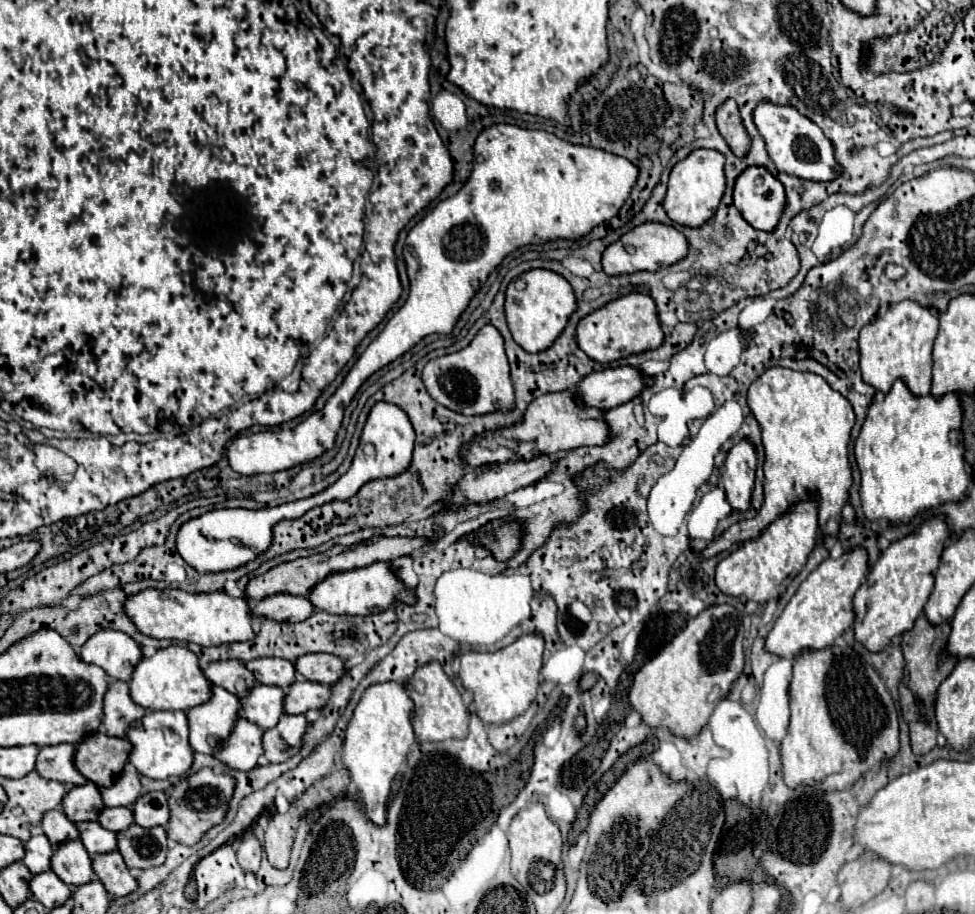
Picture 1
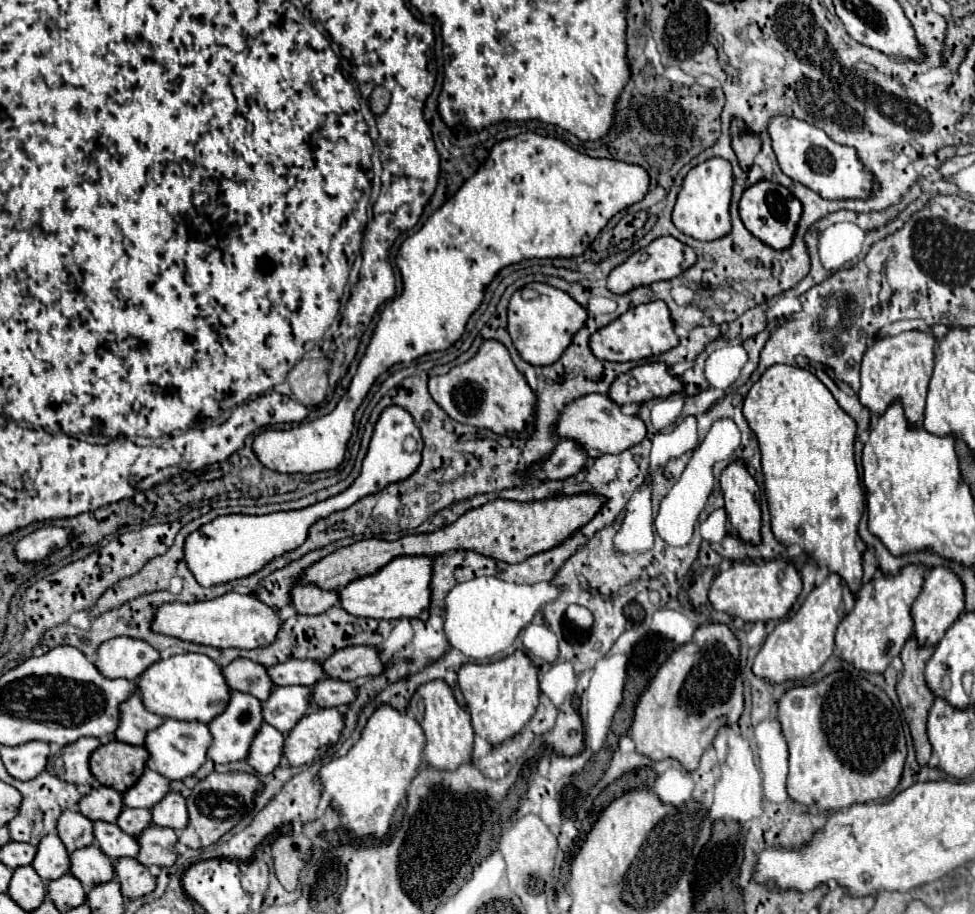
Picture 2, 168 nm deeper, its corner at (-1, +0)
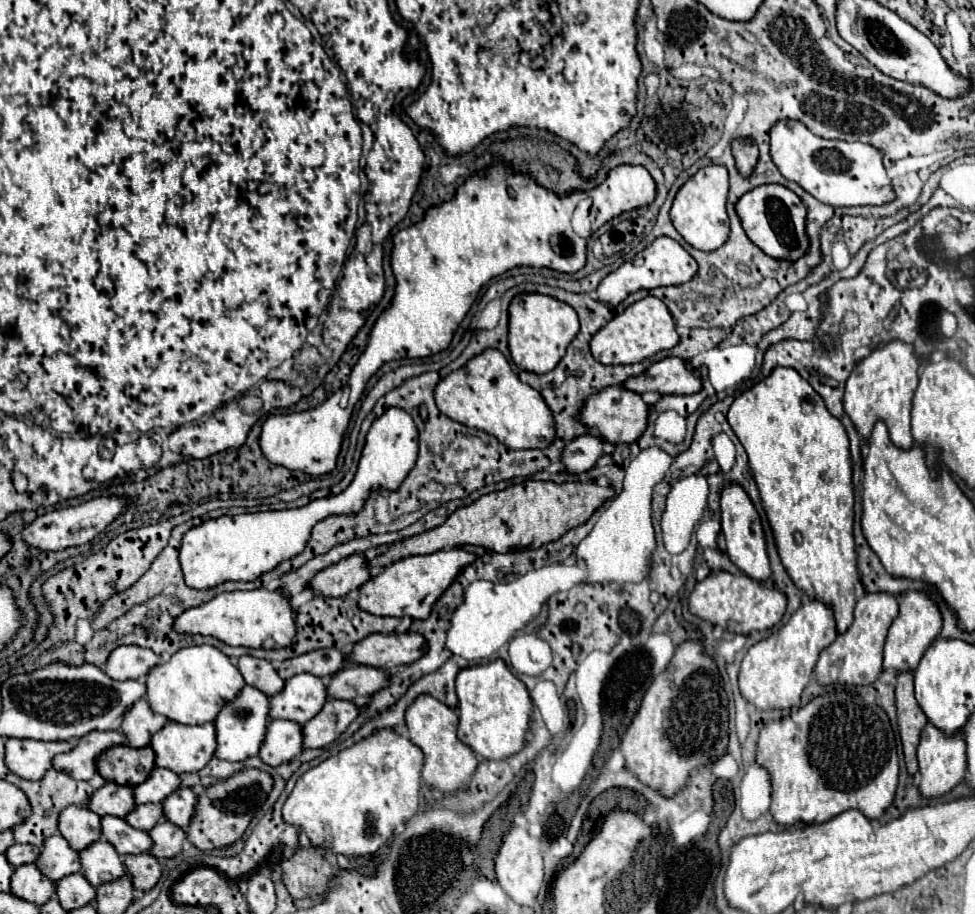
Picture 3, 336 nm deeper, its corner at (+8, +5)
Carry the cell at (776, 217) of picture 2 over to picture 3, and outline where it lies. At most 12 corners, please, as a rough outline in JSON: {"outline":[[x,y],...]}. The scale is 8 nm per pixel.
{"outline":[[780,184],[738,200],[748,238],[770,258],[808,252],[806,206]]}

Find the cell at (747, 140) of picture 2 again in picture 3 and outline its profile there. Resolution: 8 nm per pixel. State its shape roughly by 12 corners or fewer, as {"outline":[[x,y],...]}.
{"outline":[[752,140],[732,142],[736,168],[752,176],[758,162],[758,146]]}

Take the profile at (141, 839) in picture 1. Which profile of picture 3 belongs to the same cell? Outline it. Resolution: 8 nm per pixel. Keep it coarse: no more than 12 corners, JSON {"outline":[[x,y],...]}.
{"outline":[[168,820],[150,830],[156,858],[180,854],[186,832]]}

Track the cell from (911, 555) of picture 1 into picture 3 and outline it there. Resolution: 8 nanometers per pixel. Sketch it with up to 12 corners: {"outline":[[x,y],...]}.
{"outline":[[864,594],[854,622],[818,658],[820,686],[868,686],[898,602]]}

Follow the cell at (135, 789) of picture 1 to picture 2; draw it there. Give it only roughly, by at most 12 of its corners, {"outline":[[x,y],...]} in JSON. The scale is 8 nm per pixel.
{"outline":[[145,769],[123,793],[123,805],[151,809],[169,791],[167,779]]}

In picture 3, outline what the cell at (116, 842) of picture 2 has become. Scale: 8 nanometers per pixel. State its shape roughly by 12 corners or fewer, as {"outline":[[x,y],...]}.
{"outline":[[104,816],[102,838],[122,856],[148,852],[146,830],[124,818]]}

